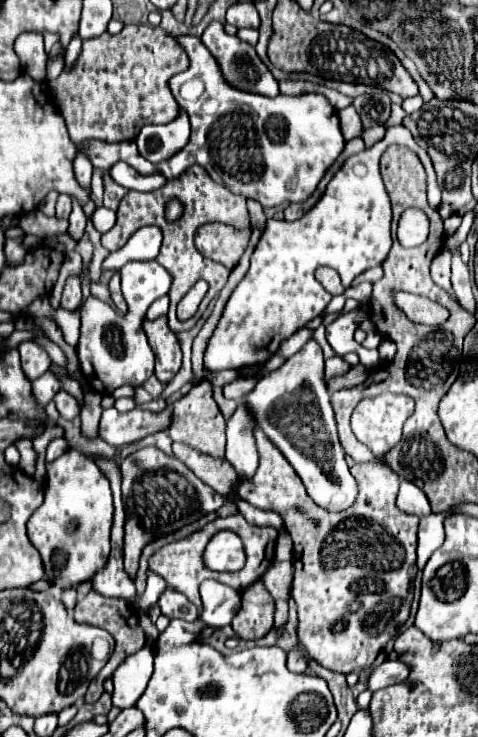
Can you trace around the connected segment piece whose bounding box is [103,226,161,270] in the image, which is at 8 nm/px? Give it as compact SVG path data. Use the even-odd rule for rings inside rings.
M157 226L139 228L123 248L109 254L103 262L103 270L119 270L131 260L153 260L159 254L161 230Z

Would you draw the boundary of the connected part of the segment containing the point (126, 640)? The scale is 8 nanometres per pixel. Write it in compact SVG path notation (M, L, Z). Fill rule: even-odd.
M93 590L83 598L83 600L77 600L75 604L75 610L73 610L73 618L77 622L85 622L85 624L91 624L91 626L99 626L99 628L105 628L113 638L115 638L115 650L113 650L113 656L109 658L109 662L103 666L103 670L97 674L97 680L93 680L93 684L89 684L89 690L85 694L85 702L87 704L93 704L101 698L103 694L103 682L105 678L111 678L115 668L127 658L131 656L133 652L137 652L143 644L145 644L145 632L141 632L141 626L137 624L137 616L133 614L133 608L125 602L125 600L117 600L117 598L103 598L101 594L95 594Z

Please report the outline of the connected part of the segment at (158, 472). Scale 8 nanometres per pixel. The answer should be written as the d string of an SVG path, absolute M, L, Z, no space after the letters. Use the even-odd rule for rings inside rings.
M145 446L133 454L129 454L121 462L123 474L123 500L125 500L125 572L131 580L135 580L139 568L139 556L143 548L167 536L185 524L199 520L209 512L217 512L225 498L217 494L213 488L203 484L181 460L175 456L167 456L157 446Z

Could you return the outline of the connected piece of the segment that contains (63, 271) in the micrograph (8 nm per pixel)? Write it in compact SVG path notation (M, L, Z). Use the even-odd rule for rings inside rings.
M73 250L65 255L64 263L60 269L57 284L49 296L51 300L51 308L57 310L59 308L59 302L61 302L61 292L65 288L66 280L71 275L80 275L82 272L82 258L80 254Z

